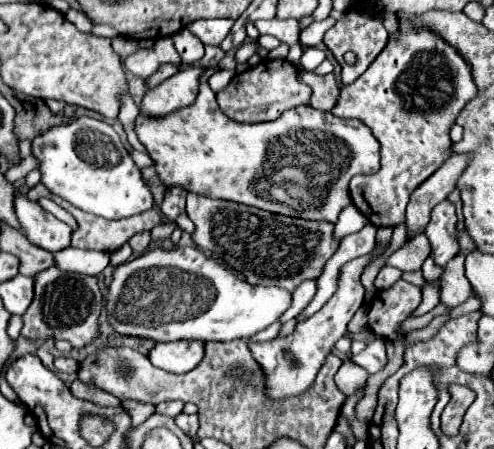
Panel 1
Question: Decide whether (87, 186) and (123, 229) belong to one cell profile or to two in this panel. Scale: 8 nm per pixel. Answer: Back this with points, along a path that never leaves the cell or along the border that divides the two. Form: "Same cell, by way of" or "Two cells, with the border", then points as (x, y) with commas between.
Two cells, with the border (41, 183), (52, 194), (67, 200), (72, 206), (106, 220), (118, 221), (124, 218), (131, 218), (139, 213), (156, 208)

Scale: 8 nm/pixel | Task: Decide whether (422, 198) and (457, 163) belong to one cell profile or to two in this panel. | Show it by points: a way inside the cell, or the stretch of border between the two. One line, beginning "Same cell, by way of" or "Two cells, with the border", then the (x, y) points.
Same cell, by way of (437, 179)

